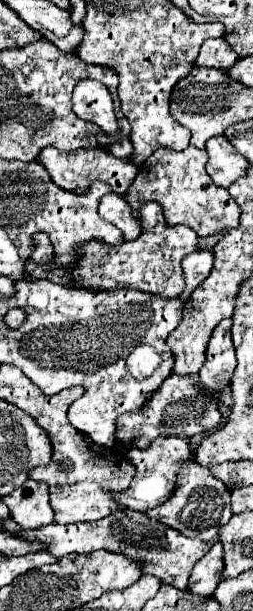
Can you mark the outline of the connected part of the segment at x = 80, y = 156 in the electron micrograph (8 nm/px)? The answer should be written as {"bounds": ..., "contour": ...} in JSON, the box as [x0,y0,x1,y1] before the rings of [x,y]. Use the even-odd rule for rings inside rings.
{"bounds":[39,148,137,194],"contour":[[[43,148],[43,152],[39,154],[39,162],[47,168],[51,180],[57,186],[61,186],[65,190],[73,190],[73,192],[83,192],[93,180],[99,178],[101,182],[107,182],[113,188],[113,192],[125,194],[137,176],[137,166],[133,162],[113,158],[105,150],[89,150],[87,148],[83,152],[59,152],[57,148]]]}

